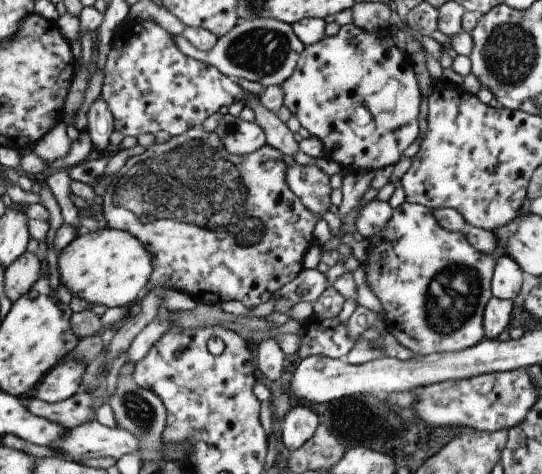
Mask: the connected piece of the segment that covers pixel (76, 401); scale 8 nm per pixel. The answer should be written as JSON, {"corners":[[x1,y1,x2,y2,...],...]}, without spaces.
{"corners":[[82,391,54,403,46,403,37,397,30,397,29,405,25,408,33,416,44,418,69,430,82,422,95,419,94,411,90,411,91,398,91,395]]}

